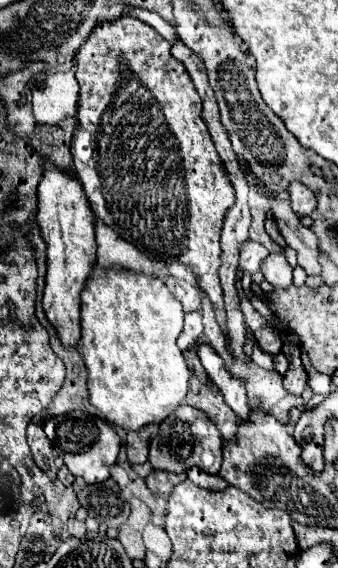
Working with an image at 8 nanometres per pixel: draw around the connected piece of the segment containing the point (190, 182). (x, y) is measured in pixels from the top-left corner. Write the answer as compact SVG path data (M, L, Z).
M120 16L120 20L112 20L112 22L102 22L98 28L92 30L90 38L80 46L78 50L78 62L76 62L76 78L80 84L80 108L78 108L78 128L72 136L72 158L74 158L74 170L76 176L80 178L84 192L92 204L92 210L96 212L96 216L110 226L112 230L116 230L126 242L130 242L132 246L136 246L140 252L152 256L152 258L176 258L178 262L190 266L194 270L194 274L200 276L200 286L202 290L208 294L208 298L214 304L214 312L216 312L216 320L222 326L222 330L226 330L224 326L224 300L222 300L222 288L220 288L220 280L218 280L218 268L220 268L220 232L222 232L222 224L224 224L224 214L226 210L234 204L234 188L228 180L228 172L222 166L222 160L212 144L212 138L208 134L206 124L202 122L202 98L198 96L190 74L186 72L184 64L180 60L176 60L170 54L170 42L164 40L154 28L146 26L144 22L140 22L138 18L132 16Z

